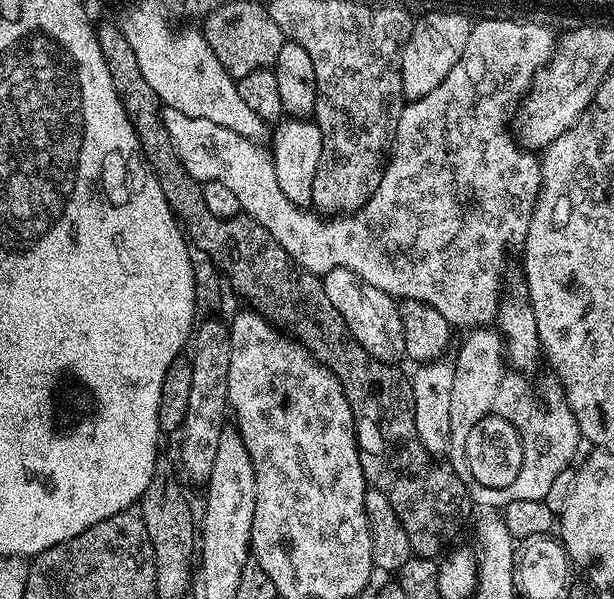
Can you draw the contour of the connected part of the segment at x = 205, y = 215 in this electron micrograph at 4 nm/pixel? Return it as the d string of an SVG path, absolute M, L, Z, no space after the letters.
M117 24L97 26L98 42L100 51L104 55L104 63L108 63L108 71L112 75L112 83L116 87L118 97L122 101L124 111L132 123L132 127L138 136L138 142L142 148L142 156L145 157L149 169L156 175L160 183L160 191L164 191L164 199L168 199L168 207L174 213L174 218L189 244L195 250L198 249L207 257L205 260L223 278L230 280L230 285L247 301L249 308L267 317L268 320L285 331L294 340L300 342L314 358L336 375L336 379L342 384L344 395L354 412L354 433L358 437L358 454L360 455L360 467L364 471L364 479L367 486L380 491L392 503L392 511L396 511L396 519L404 523L404 531L408 531L408 543L411 554L420 557L437 558L447 548L446 544L457 535L466 521L466 512L472 506L472 498L466 492L466 484L457 477L449 468L441 469L433 465L432 455L420 443L420 435L416 435L416 419L414 418L414 404L412 403L412 387L407 374L394 369L393 364L378 361L348 331L340 311L332 307L328 295L324 295L324 287L319 274L300 267L290 258L288 251L268 235L260 223L251 221L245 215L220 219L208 211L204 204L202 185L180 163L176 155L176 147L168 135L168 127L164 127L162 118L163 104L158 100L156 91L152 91L140 71L140 63L136 63L136 55L128 44L128 39L122 34Z

